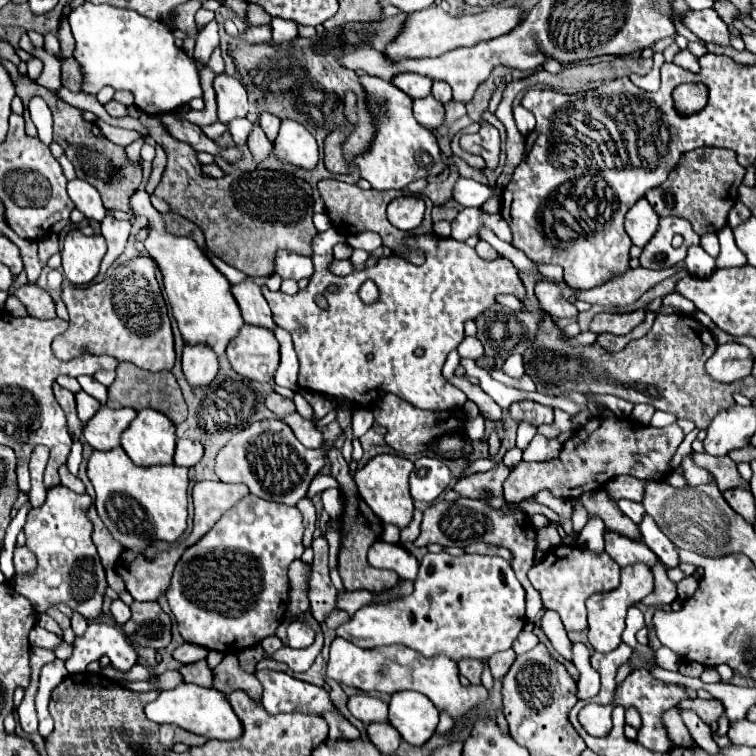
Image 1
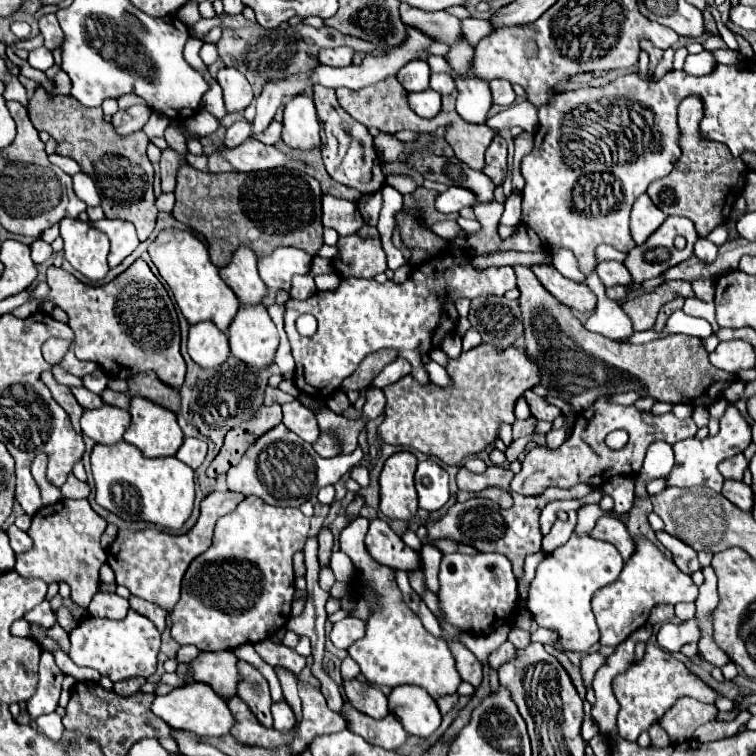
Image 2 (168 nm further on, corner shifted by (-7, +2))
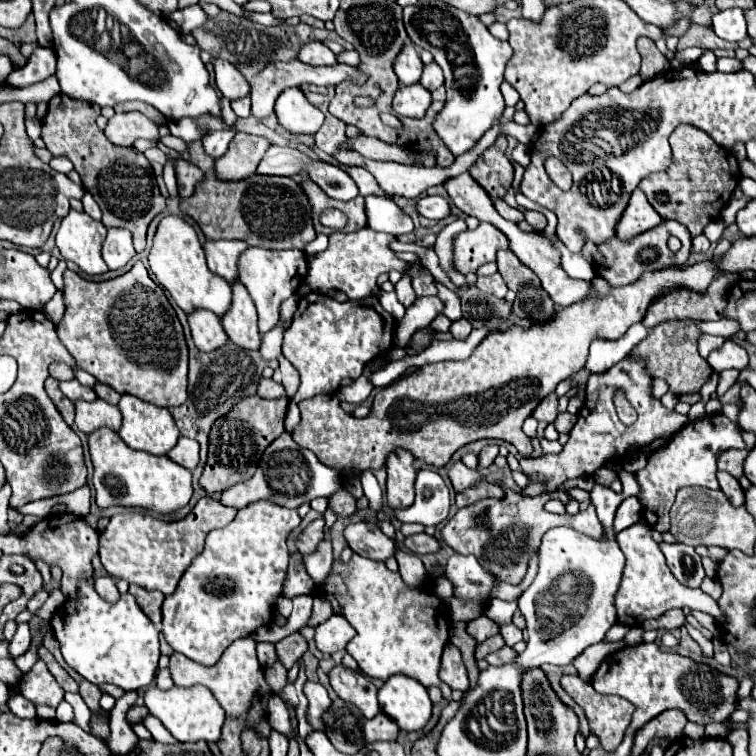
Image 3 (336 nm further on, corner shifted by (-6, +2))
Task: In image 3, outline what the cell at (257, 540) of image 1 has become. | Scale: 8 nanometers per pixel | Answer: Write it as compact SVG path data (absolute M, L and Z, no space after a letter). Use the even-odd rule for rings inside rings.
M262 499L240 509L230 525L210 531L204 551L186 569L174 595L168 595L162 603L162 635L168 645L200 665L212 665L218 663L222 653L236 639L252 635L260 625L268 625L272 621L274 603L280 597L290 559L286 539L298 525L300 515L296 513L296 509L286 509L276 505L274 501Z

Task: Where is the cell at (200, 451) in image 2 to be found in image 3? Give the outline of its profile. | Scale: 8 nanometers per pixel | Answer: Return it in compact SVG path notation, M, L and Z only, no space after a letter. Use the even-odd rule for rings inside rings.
M180 437L178 443L168 451L168 457L172 461L176 461L178 465L186 467L186 469L194 469L198 465L198 443L194 439L188 437Z

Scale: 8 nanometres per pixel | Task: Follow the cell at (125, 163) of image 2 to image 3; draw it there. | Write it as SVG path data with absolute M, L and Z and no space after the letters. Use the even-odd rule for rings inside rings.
M56 95L48 101L48 115L42 123L42 139L54 157L68 157L82 177L82 187L94 197L102 209L102 223L106 227L124 227L132 233L134 249L140 253L146 247L148 223L166 207L160 195L152 165L132 147L118 147L110 143L102 129L96 125L100 107Z

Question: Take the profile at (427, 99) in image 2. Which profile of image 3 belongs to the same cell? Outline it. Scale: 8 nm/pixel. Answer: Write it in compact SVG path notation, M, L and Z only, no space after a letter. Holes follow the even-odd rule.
M414 83L414 85L402 85L396 91L392 107L402 117L420 119L420 117L424 117L424 113L430 107L430 103L432 103L430 91L424 89L420 83Z

